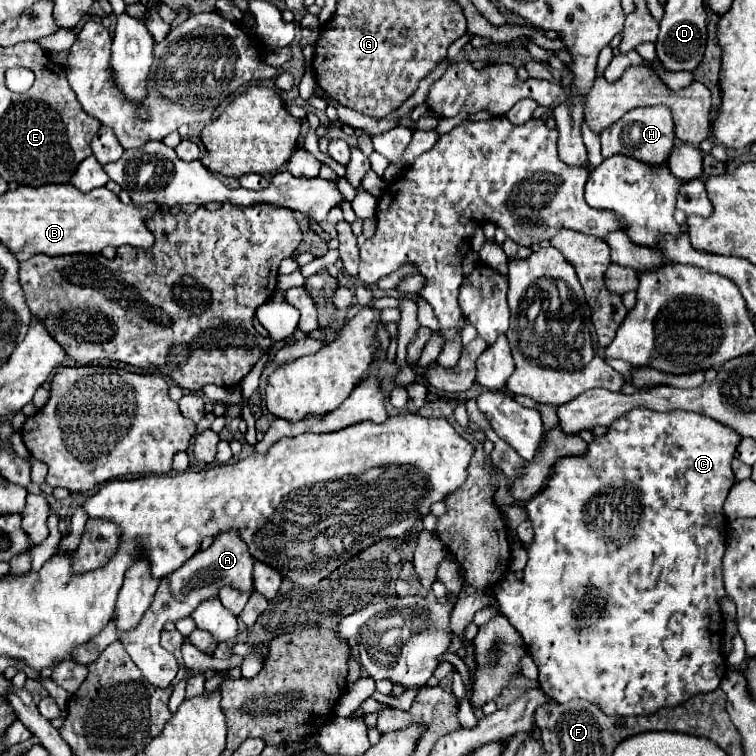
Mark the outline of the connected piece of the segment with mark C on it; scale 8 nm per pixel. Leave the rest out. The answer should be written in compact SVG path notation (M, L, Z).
M636 408L628 416L624 416L624 420L616 420L616 424L608 428L606 436L594 438L594 442L588 444L588 456L580 456L580 460L560 460L544 492L524 504L536 532L534 542L528 548L524 578L516 580L504 576L500 584L496 584L494 594L502 614L508 616L510 624L520 632L524 644L528 646L528 652L540 670L538 684L552 700L564 704L568 700L582 698L598 704L600 710L608 716L646 716L662 706L682 704L684 700L688 700L688 696L696 696L696 692L712 692L720 686L722 668L726 662L722 654L724 620L720 614L720 598L726 596L722 580L722 556L726 550L726 520L722 504L732 484L736 482L730 462L734 458L738 442L740 436L728 432L724 424L708 420L708 416L684 410L654 412L648 408Z

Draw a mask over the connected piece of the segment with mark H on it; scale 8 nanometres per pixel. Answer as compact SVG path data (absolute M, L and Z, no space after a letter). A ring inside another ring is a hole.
M666 106L636 108L628 114L624 114L616 124L606 128L600 134L600 140L602 140L602 156L604 158L610 158L614 154L624 154L624 156L630 156L648 166L662 166L664 156L668 156L668 148L672 148L672 142L676 142L672 114Z

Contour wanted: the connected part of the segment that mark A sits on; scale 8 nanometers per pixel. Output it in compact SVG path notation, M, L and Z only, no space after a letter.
M224 532L224 534L216 536L214 544L208 550L196 552L176 572L172 572L172 574L168 574L160 580L160 586L154 594L154 600L152 600L150 608L144 612L144 616L142 616L142 620L138 622L136 628L132 628L128 632L120 632L114 624L114 618L112 618L104 626L100 636L96 636L96 640L90 640L94 646L84 646L82 644L82 646L76 646L72 650L72 660L86 666L86 664L94 662L108 644L118 640L126 646L128 654L132 656L132 660L136 662L136 666L142 670L144 678L150 684L154 684L156 688L168 688L172 684L172 680L176 678L178 662L168 650L164 650L160 646L160 632L162 632L164 624L166 622L178 622L178 620L190 616L200 602L204 602L208 598L216 598L218 590L224 584L236 586L240 590L250 590L252 588L252 566L254 566L252 556L250 556L246 544L240 540L238 532Z

